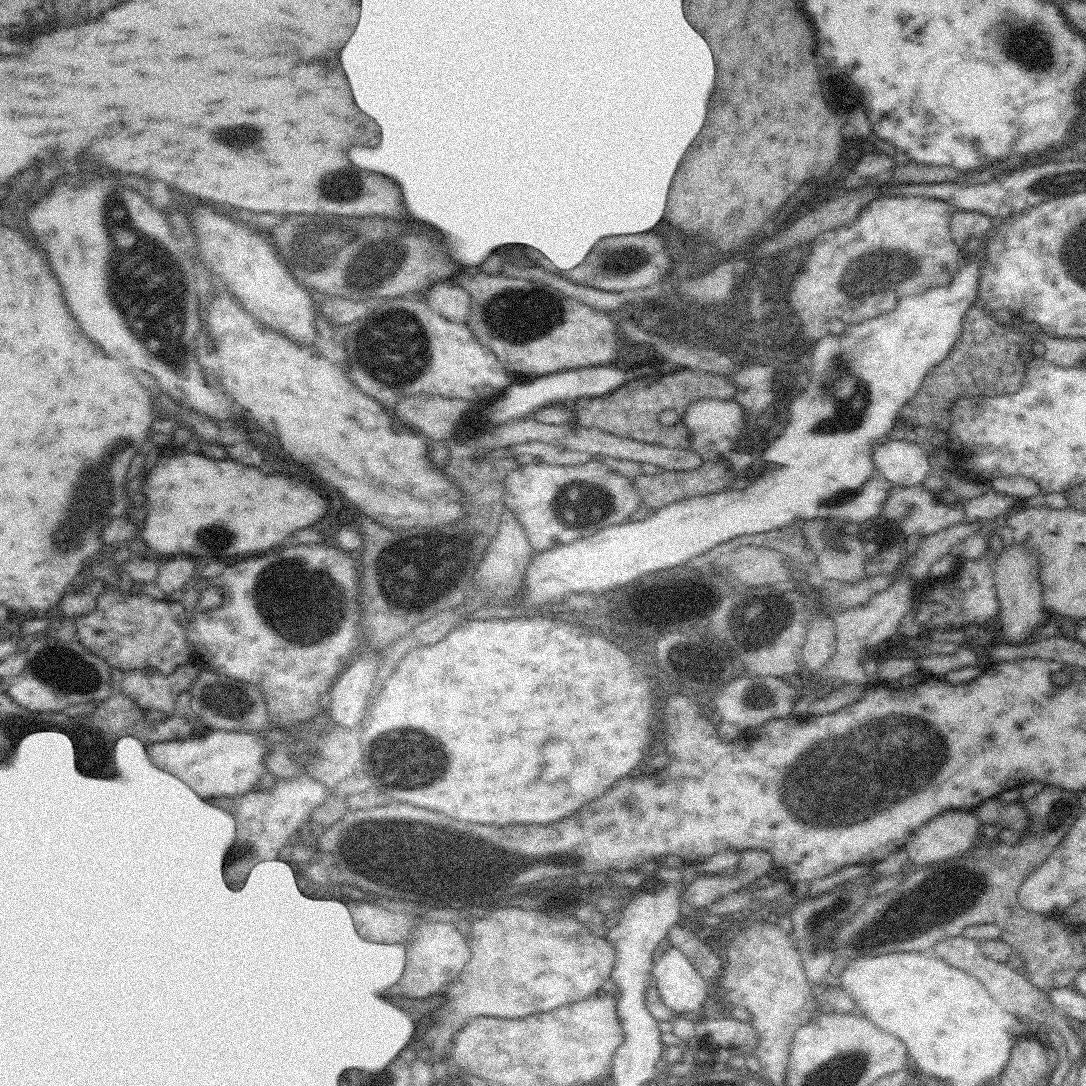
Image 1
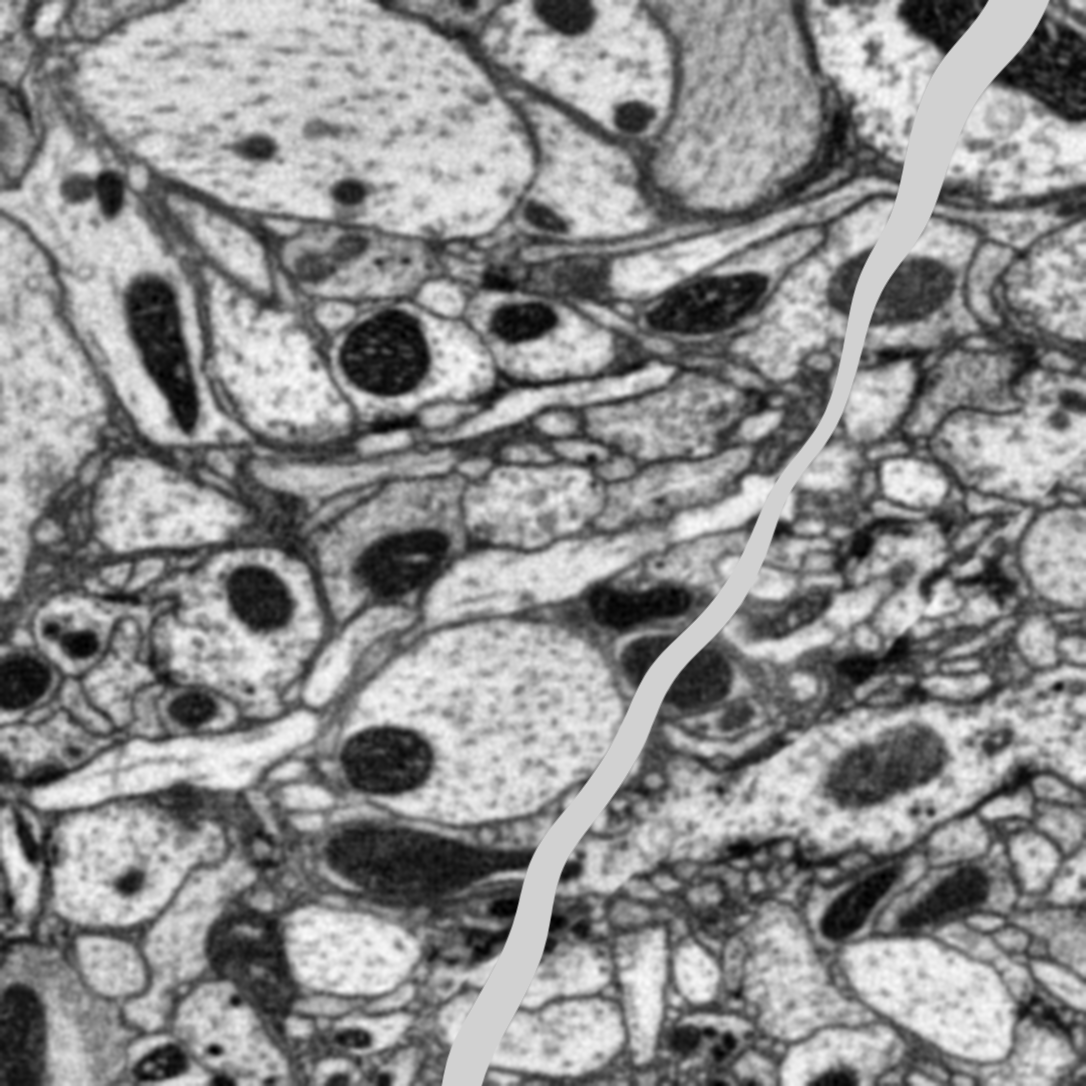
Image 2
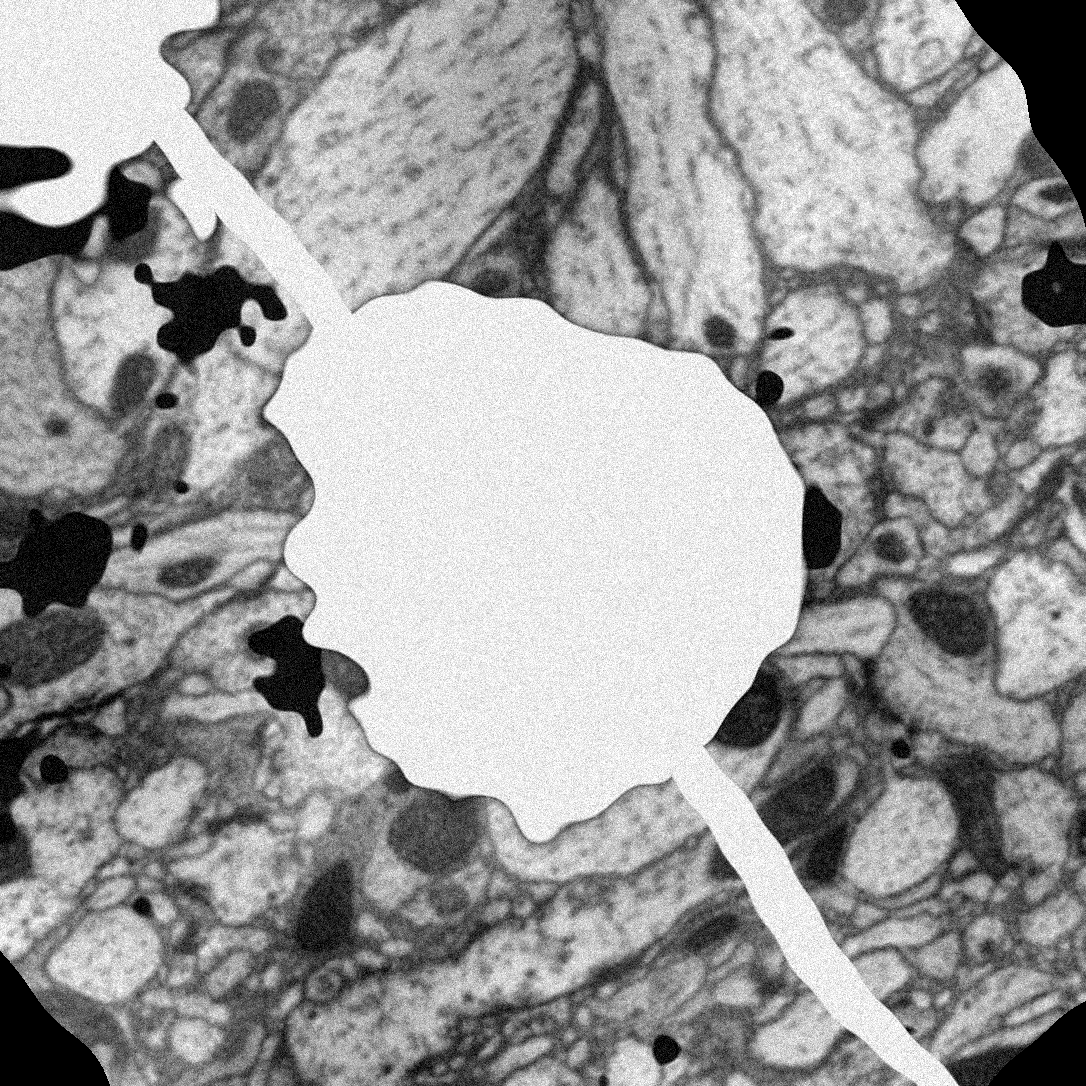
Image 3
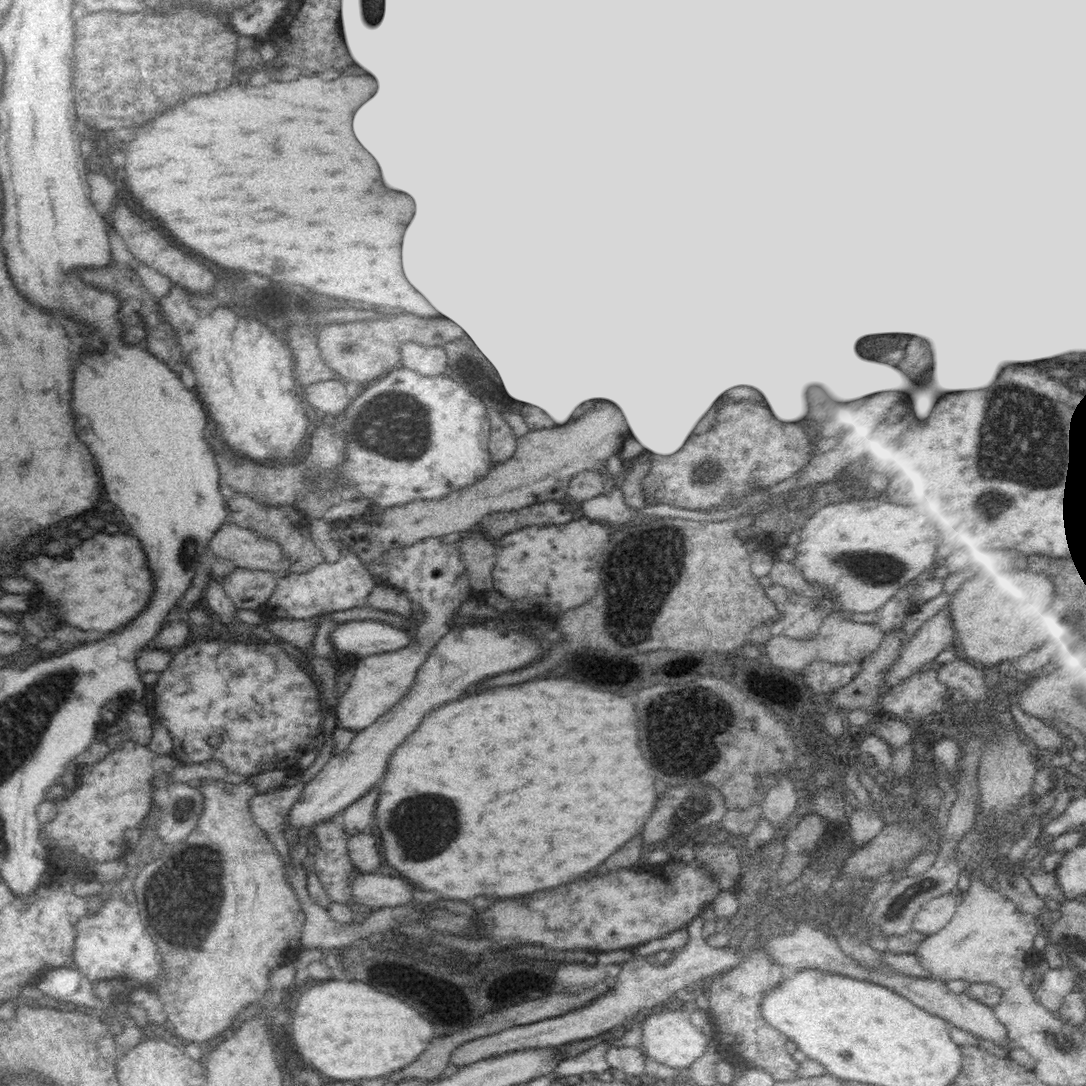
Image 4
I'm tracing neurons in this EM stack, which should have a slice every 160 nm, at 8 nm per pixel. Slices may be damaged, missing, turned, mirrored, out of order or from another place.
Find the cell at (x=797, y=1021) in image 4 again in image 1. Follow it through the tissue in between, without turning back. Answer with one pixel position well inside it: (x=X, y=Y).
(x=948, y=1020)

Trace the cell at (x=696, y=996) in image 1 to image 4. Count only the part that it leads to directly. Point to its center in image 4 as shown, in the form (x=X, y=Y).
(x=669, y=1037)

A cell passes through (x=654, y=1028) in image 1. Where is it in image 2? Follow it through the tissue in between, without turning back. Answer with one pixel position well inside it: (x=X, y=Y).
(x=642, y=960)

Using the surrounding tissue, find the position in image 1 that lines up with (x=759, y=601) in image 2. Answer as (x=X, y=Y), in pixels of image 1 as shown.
(x=775, y=586)

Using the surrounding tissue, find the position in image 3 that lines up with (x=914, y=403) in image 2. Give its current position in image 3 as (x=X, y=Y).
(x=102, y=745)

